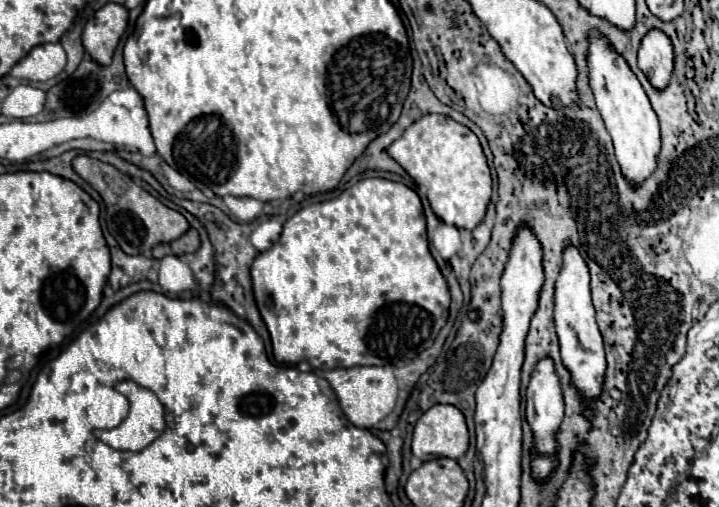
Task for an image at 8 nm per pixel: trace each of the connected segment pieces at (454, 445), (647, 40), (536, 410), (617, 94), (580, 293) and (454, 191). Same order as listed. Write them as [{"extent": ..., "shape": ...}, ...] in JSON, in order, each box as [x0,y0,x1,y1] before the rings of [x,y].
[{"extent":[413,404,469,458],"shape":[[[453,404],[431,406],[415,424],[413,454],[417,458],[461,458],[469,446],[469,432],[465,416]]]},{"extent":[639,28,673,90],"shape":[[[651,28],[643,36],[639,46],[639,68],[655,88],[663,90],[669,84],[673,72],[673,44],[665,32]]]},{"extent":[527,358,563,480],"shape":[[[541,358],[531,374],[529,386],[527,386],[527,422],[531,424],[533,432],[535,432],[535,448],[533,448],[533,460],[531,460],[531,468],[533,468],[533,476],[537,480],[545,480],[547,474],[555,468],[557,464],[557,442],[553,440],[553,434],[559,430],[559,424],[563,420],[563,394],[561,394],[561,384],[559,384],[559,376],[555,372],[555,364],[551,358]]]},{"extent":[587,34,661,186],"shape":[[[597,34],[597,36],[589,36],[587,42],[589,42],[587,72],[589,72],[591,92],[595,96],[601,118],[607,126],[607,132],[613,138],[615,156],[621,164],[621,170],[623,170],[625,178],[637,186],[645,178],[649,178],[657,166],[657,154],[661,148],[657,114],[651,108],[651,102],[645,94],[639,78],[631,72],[625,58],[611,48],[609,40],[605,36]]]},{"extent":[555,244,607,398],"shape":[[[569,244],[563,250],[561,270],[555,282],[555,328],[557,328],[557,336],[561,344],[563,364],[571,370],[573,384],[577,390],[581,390],[583,398],[601,394],[601,384],[603,384],[603,376],[607,368],[601,332],[595,322],[595,308],[591,302],[589,280],[591,278],[589,278],[587,262],[579,254],[579,248]]]},{"extent":[387,114,491,230],"shape":[[[427,114],[411,124],[387,152],[421,188],[427,190],[429,204],[437,218],[465,230],[473,230],[483,220],[491,200],[491,172],[479,138],[467,126],[449,116]]]}]

